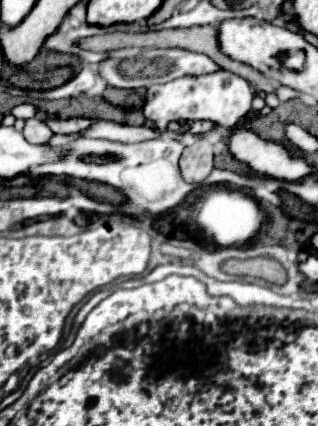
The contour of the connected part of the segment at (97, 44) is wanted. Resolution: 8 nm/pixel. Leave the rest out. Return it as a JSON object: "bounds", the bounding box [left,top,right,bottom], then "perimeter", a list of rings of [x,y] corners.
{"bounds":[76,25,266,91],"perimeter":[[[198,25],[198,27],[188,27],[188,29],[160,29],[160,31],[146,31],[146,33],[106,33],[106,35],[96,35],[96,37],[86,37],[84,41],[76,41],[80,49],[90,49],[90,51],[114,51],[114,49],[122,49],[122,47],[180,47],[186,51],[194,51],[194,53],[204,53],[208,57],[212,57],[212,61],[216,61],[222,69],[232,71],[244,79],[248,79],[254,87],[254,91],[266,91],[266,79],[256,73],[254,69],[250,69],[244,63],[232,61],[228,59],[220,47],[218,47],[218,37],[216,37],[216,29],[210,25]]]}

